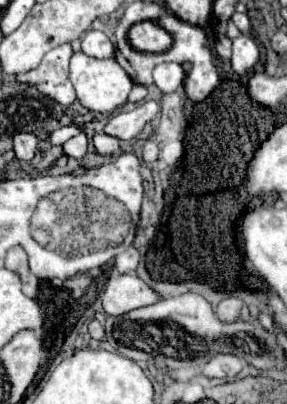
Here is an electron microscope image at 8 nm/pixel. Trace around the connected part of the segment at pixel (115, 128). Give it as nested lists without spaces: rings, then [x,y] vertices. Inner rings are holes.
[[[145,100],[127,112],[117,112],[109,116],[105,124],[105,134],[115,136],[119,140],[133,140],[137,138],[137,134],[141,134],[145,124],[151,122],[157,114],[159,114],[159,104],[155,100]]]

